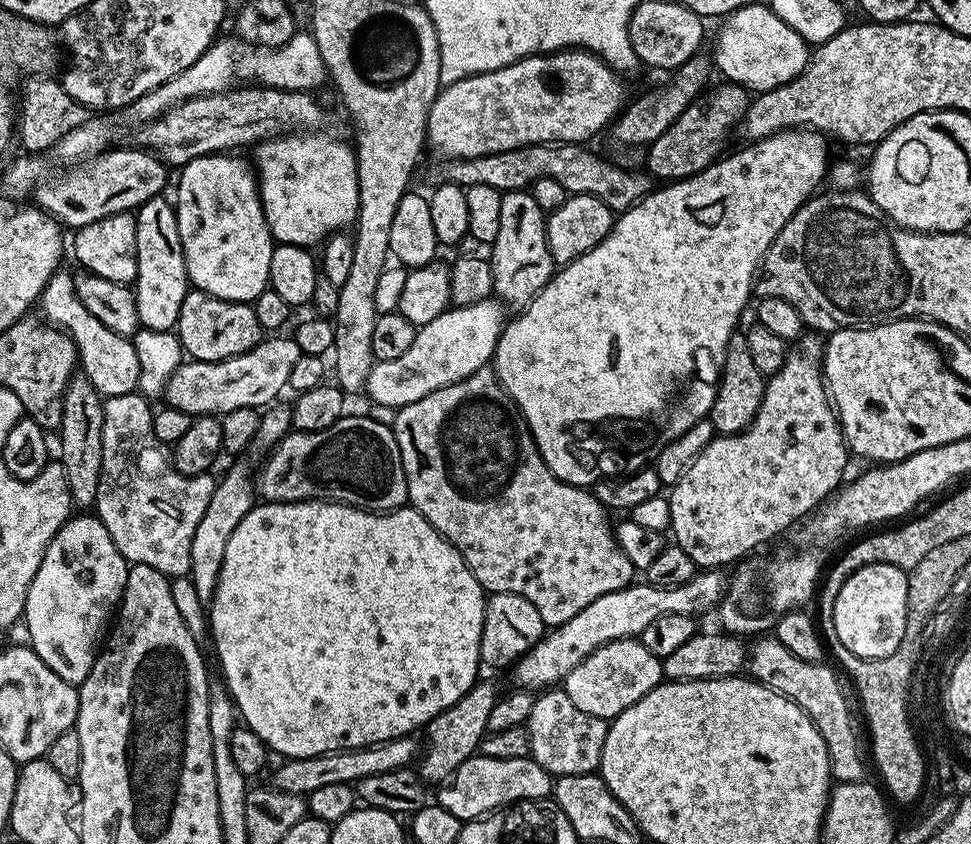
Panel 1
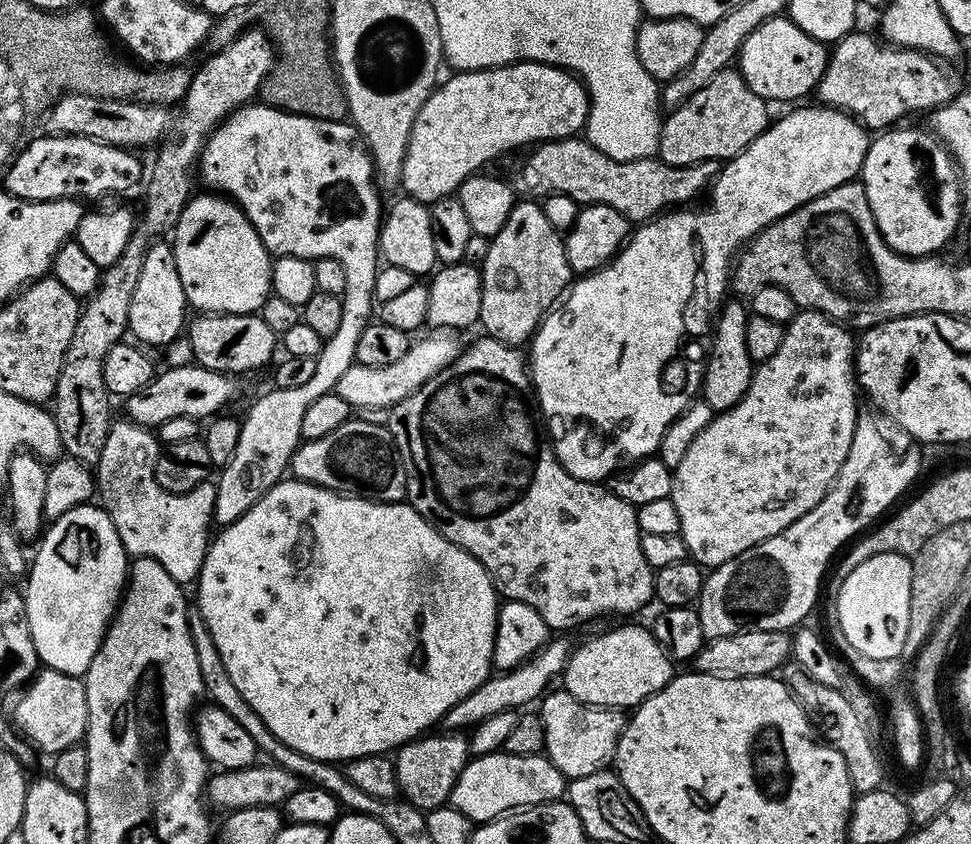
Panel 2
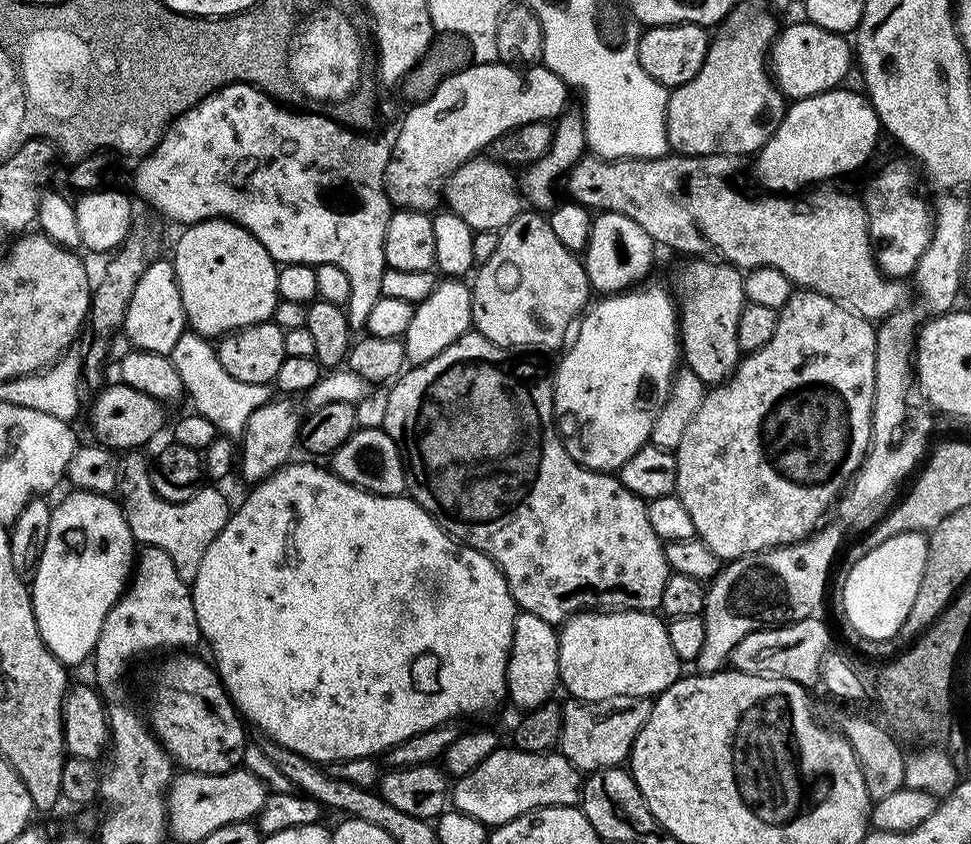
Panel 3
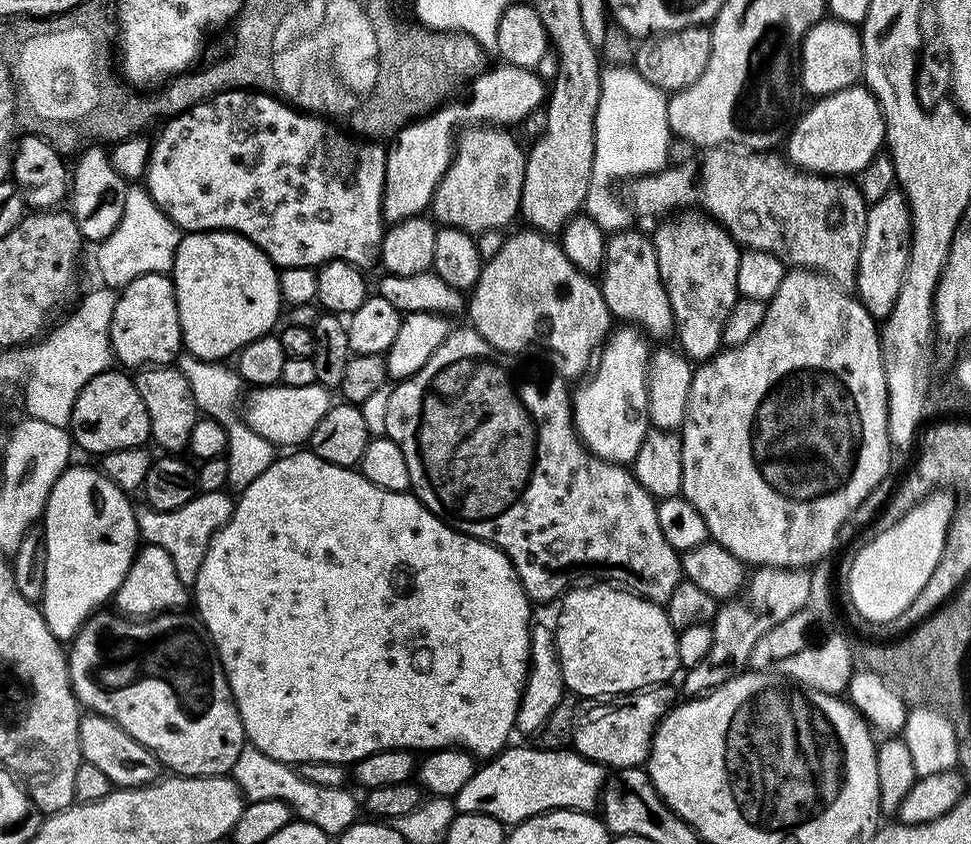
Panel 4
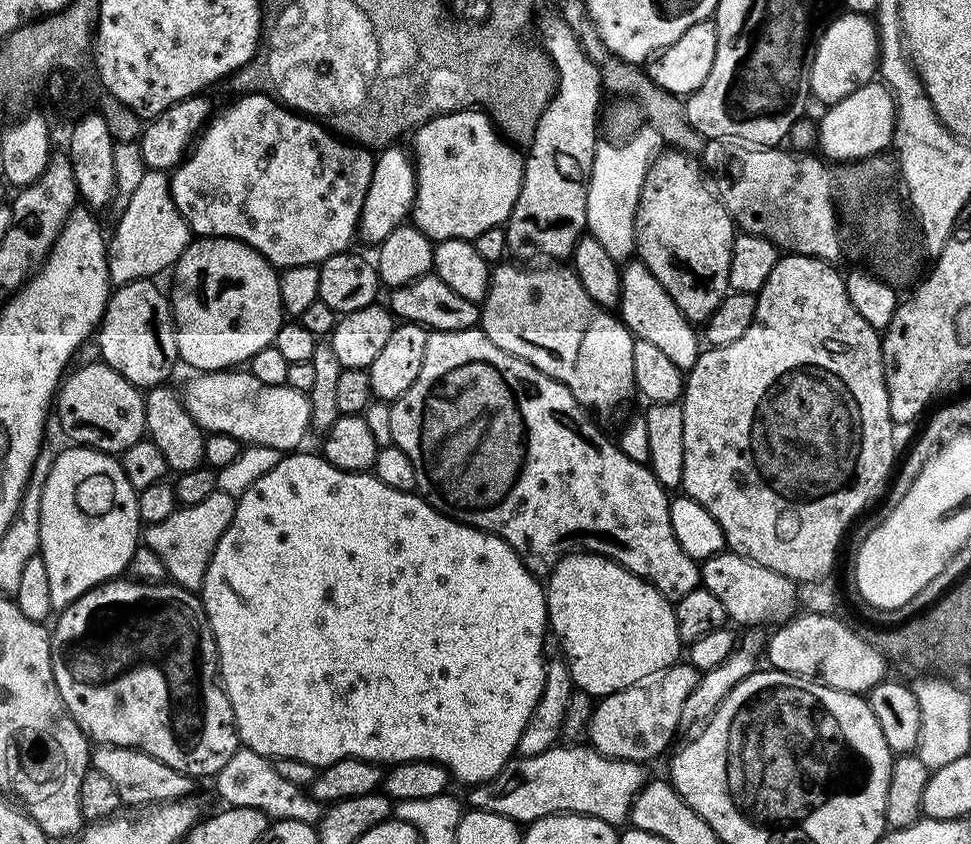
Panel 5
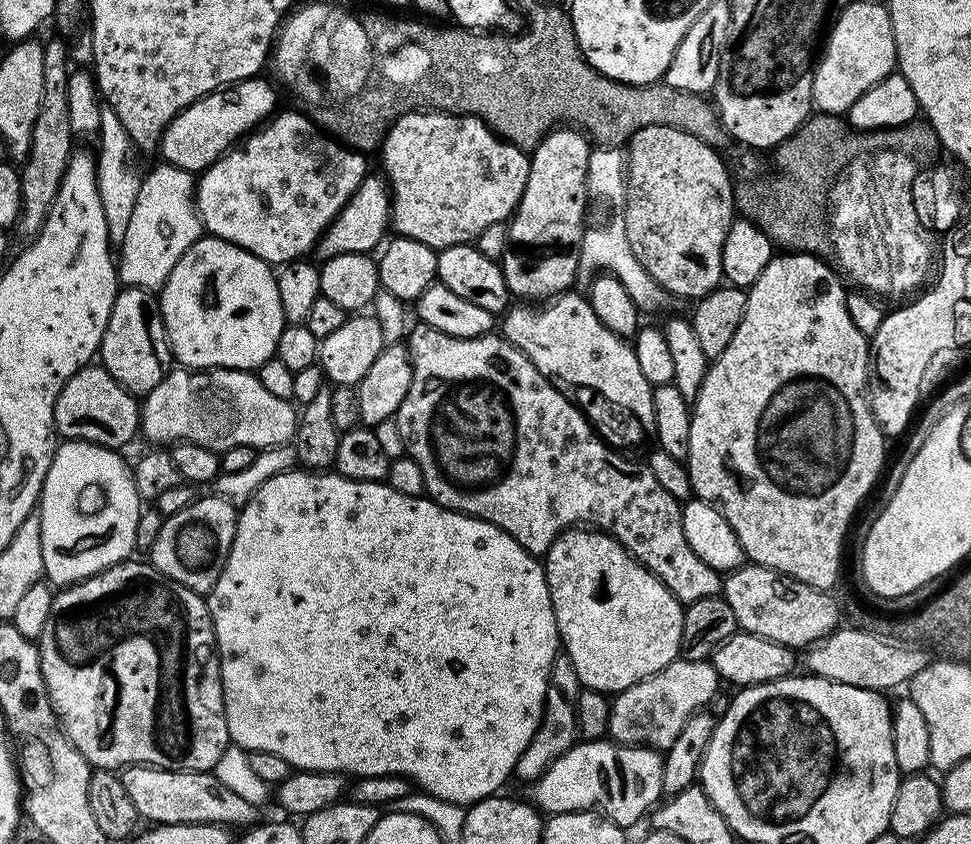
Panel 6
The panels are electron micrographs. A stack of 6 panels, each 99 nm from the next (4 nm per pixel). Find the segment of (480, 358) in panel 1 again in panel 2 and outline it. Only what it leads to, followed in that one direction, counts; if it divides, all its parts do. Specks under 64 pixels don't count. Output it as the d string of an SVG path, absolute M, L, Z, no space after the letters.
M437 328L429 331L429 336L421 335L398 362L390 362L390 366L362 366L354 363L342 378L338 378L335 391L349 404L353 410L361 408L392 409L402 398L414 394L426 383L435 372L442 371L450 362L454 362L462 351L462 343L455 331Z

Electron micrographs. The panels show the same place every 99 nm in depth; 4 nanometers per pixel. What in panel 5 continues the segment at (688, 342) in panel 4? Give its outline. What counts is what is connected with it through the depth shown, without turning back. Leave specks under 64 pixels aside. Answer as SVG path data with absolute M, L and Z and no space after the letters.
M675 150L661 151L648 168L636 211L634 252L639 263L644 264L658 282L662 282L662 290L674 298L674 306L678 306L685 318L693 322L706 322L728 295L732 244L738 235L723 199L708 189L704 176L705 169L695 155Z

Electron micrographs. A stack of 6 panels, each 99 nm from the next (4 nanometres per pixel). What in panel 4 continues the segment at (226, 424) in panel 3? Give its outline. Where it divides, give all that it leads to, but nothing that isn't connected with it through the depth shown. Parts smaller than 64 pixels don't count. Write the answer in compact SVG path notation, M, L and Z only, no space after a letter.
M187 352L177 359L176 366L182 370L186 380L190 382L197 409L209 419L218 421L227 431L225 456L228 485L235 493L243 492L246 486L254 482L254 479L258 478L263 470L268 469L276 459L275 445L250 430L238 413L244 392L243 381L235 369L217 361L198 359Z

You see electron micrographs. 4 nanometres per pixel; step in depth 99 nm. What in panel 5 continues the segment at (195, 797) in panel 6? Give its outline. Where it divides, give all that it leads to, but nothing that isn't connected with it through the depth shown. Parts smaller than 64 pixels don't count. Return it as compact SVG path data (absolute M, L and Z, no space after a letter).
M101 744L91 749L90 764L91 767L96 768L110 778L110 781L117 788L121 801L128 806L169 804L172 800L183 800L193 795L193 777L166 766L158 758L140 752L136 748Z

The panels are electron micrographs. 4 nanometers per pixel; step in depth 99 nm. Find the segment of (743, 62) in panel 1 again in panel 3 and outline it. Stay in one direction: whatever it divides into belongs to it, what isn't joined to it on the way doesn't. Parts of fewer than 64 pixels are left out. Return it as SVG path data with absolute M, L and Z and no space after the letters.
M801 22L801 24L792 24L788 29L781 31L777 35L770 53L770 68L774 73L774 83L785 97L793 101L801 100L807 96L817 96L819 92L827 92L837 86L843 85L844 75L848 72L848 67L854 64L854 48L851 43L848 44L843 35L839 32L822 30L817 24Z

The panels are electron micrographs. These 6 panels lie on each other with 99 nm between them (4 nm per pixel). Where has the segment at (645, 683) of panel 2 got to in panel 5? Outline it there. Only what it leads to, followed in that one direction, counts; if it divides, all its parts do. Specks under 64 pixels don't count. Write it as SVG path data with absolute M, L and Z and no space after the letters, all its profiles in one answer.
M597 552L564 556L546 577L546 595L548 627L568 662L573 685L581 692L603 698L649 680L681 659L676 609L668 597Z

